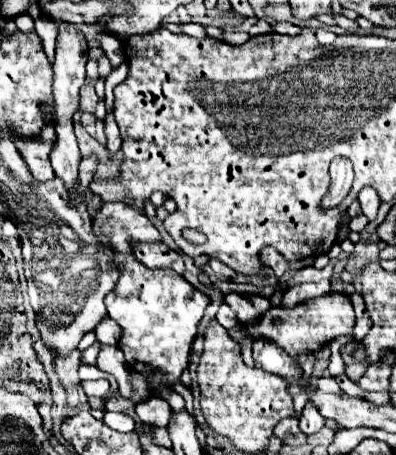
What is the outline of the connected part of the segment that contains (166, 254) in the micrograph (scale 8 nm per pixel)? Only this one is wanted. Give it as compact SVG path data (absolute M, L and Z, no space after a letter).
M133 244L135 258L141 260L147 268L171 268L177 274L185 274L185 262L183 256L175 250L171 250L167 244Z

